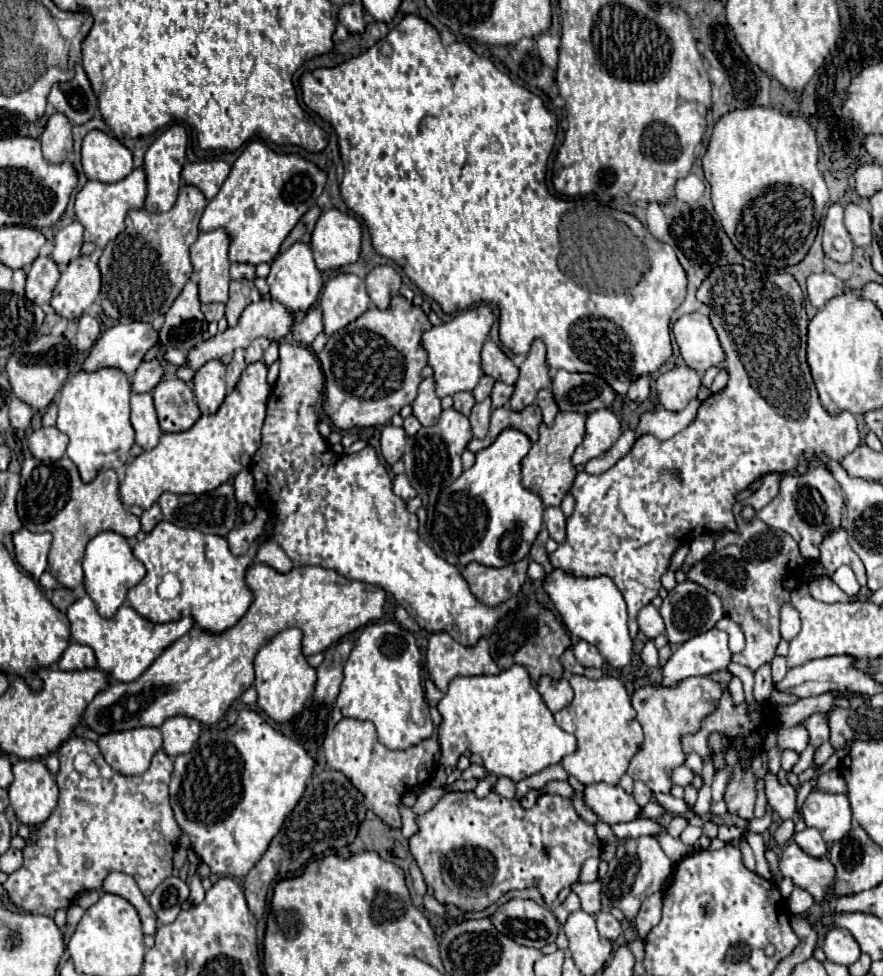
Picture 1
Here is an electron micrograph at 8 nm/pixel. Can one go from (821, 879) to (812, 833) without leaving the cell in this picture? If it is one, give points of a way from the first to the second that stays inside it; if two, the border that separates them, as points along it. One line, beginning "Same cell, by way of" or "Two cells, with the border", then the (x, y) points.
Two cells, with the border (793, 841), (796, 842), (796, 844), (798, 844), (798, 846), (806, 854), (808, 854), (808, 856), (812, 856), (812, 858), (822, 859), (828, 857)

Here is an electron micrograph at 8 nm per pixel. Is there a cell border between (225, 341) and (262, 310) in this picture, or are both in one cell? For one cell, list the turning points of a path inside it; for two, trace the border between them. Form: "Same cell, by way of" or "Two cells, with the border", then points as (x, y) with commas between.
Same cell, by way of (248, 323)

